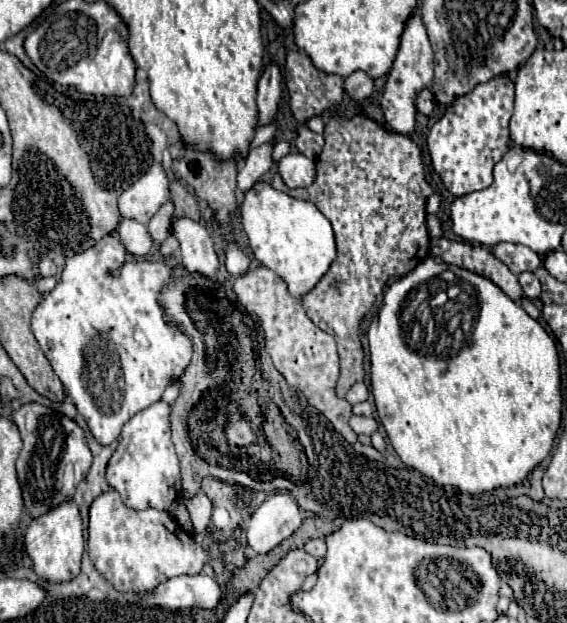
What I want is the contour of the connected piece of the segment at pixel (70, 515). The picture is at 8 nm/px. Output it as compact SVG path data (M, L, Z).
M73 501L61 503L57 509L31 521L25 533L25 551L33 561L33 571L49 583L69 583L79 575L83 557L83 525L79 507Z

